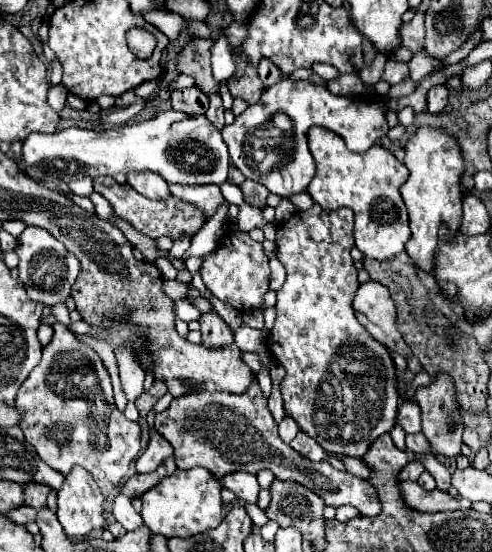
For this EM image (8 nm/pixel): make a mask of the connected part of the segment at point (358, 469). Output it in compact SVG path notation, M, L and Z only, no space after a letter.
M329 453L331 457L337 457L343 465L345 465L345 471L349 471L349 473L353 473L353 475L357 475L357 477L361 477L361 479L367 479L369 475L369 471L365 471L367 469L367 465L361 461L361 459L355 459L355 457L349 457L349 455L343 455L343 453Z

